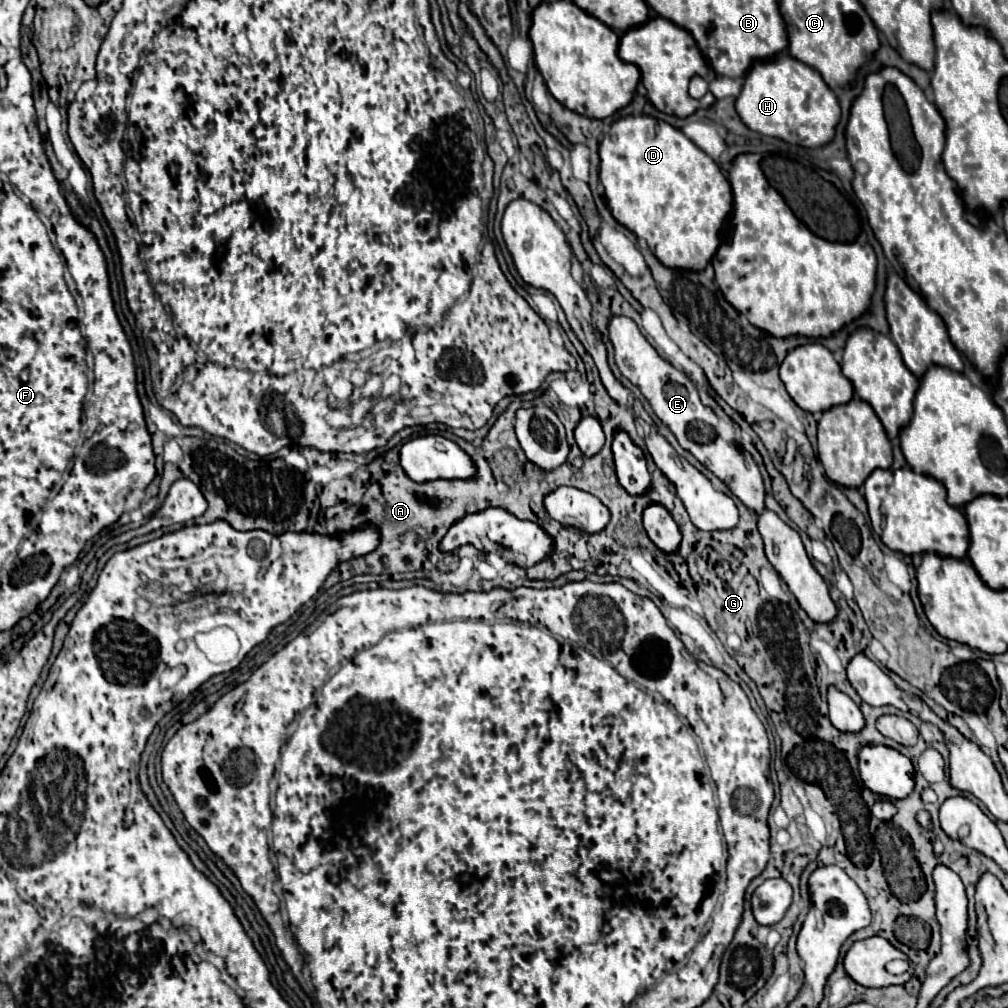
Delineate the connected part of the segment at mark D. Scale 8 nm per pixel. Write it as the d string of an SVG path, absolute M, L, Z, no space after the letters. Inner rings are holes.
M628 115L612 123L600 149L600 181L618 223L644 239L652 253L672 269L704 269L720 245L720 229L732 211L732 191L720 167L680 129L648 115Z

